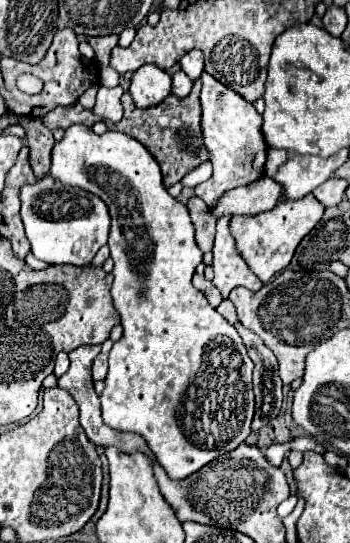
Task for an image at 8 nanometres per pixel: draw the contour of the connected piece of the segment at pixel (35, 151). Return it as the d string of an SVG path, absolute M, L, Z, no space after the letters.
M23 118L21 126L27 130L27 146L29 146L29 162L33 174L43 178L51 166L51 150L53 150L53 134L49 128L41 124L39 118Z

